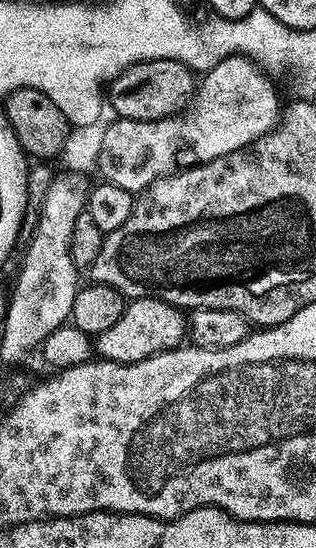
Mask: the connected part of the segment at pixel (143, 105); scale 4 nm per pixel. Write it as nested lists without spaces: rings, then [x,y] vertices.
[[[144,59],[125,69],[109,84],[109,107],[121,119],[169,119],[186,112],[197,94],[197,75],[172,59]]]

